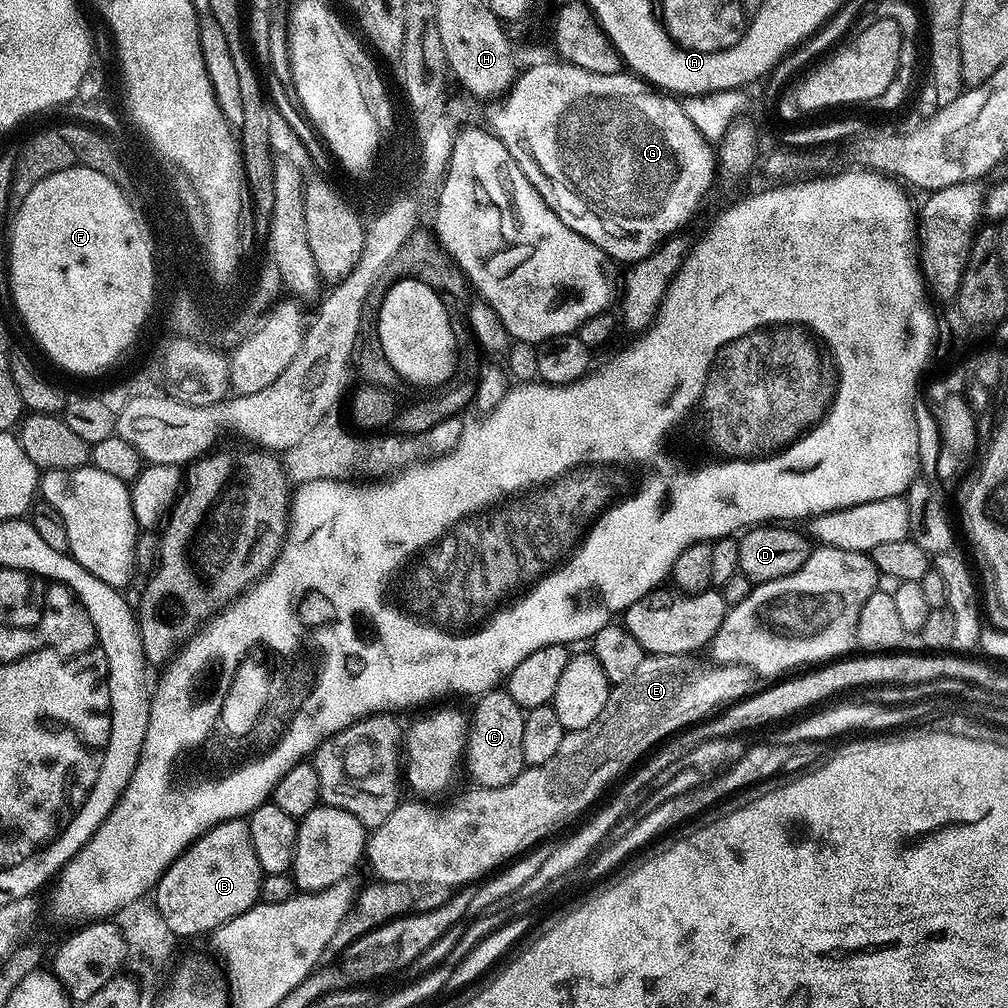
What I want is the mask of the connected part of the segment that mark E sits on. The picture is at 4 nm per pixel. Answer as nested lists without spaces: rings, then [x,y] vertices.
[[[696,654],[645,655],[642,666],[638,666],[638,670],[634,670],[626,682],[611,685],[602,714],[598,714],[590,726],[573,732],[565,731],[562,746],[558,746],[558,754],[554,754],[550,762],[542,762],[542,766],[525,767],[511,784],[497,788],[469,787],[469,792],[464,792],[449,802],[445,812],[439,812],[428,804],[397,804],[390,818],[386,818],[382,826],[371,829],[368,837],[366,858],[372,862],[372,868],[377,872],[375,875],[398,885],[421,886],[420,884],[428,883],[468,886],[535,848],[548,838],[552,828],[574,819],[579,812],[586,811],[599,798],[600,791],[623,768],[631,769],[641,757],[651,753],[673,734],[701,723],[717,710],[745,699],[753,691],[754,673],[745,664],[703,664],[700,658]]]

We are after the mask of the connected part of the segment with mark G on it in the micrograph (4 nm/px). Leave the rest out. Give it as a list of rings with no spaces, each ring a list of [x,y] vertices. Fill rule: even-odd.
[[[567,62],[534,64],[525,69],[525,72],[523,69],[517,75],[516,83],[512,85],[503,99],[504,105],[493,114],[492,124],[490,123],[491,131],[495,132],[496,137],[504,143],[506,150],[510,150],[510,154],[518,162],[518,166],[529,174],[536,174],[536,171],[540,171],[552,183],[552,188],[556,191],[557,201],[555,200],[555,203],[569,217],[577,216],[580,220],[589,220],[589,224],[583,225],[582,228],[584,236],[595,242],[613,261],[638,261],[660,247],[669,236],[677,235],[681,231],[680,227],[699,210],[704,195],[711,190],[712,183],[716,180],[716,174],[718,175],[717,149],[700,133],[698,126],[694,126],[694,122],[690,122],[683,103],[675,95],[657,90],[647,80],[624,70],[612,74],[598,74]]]

